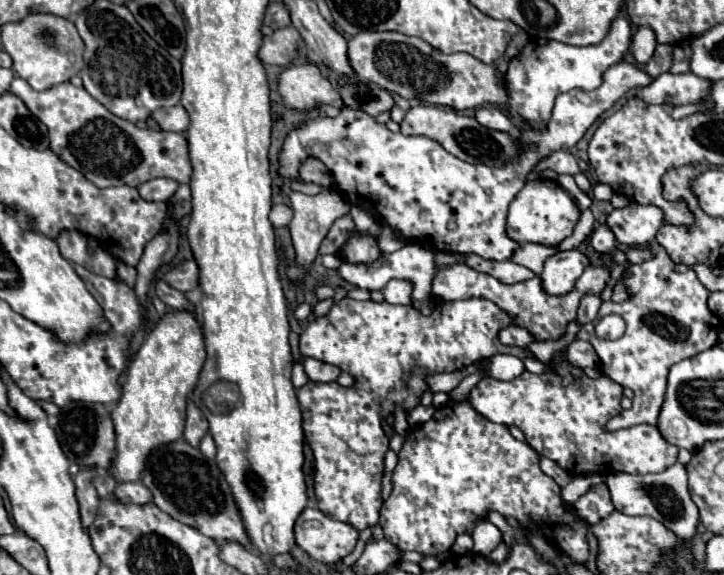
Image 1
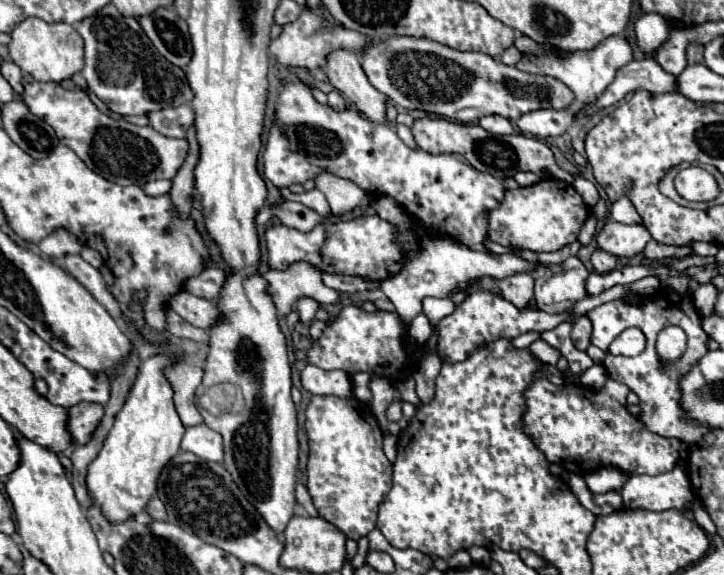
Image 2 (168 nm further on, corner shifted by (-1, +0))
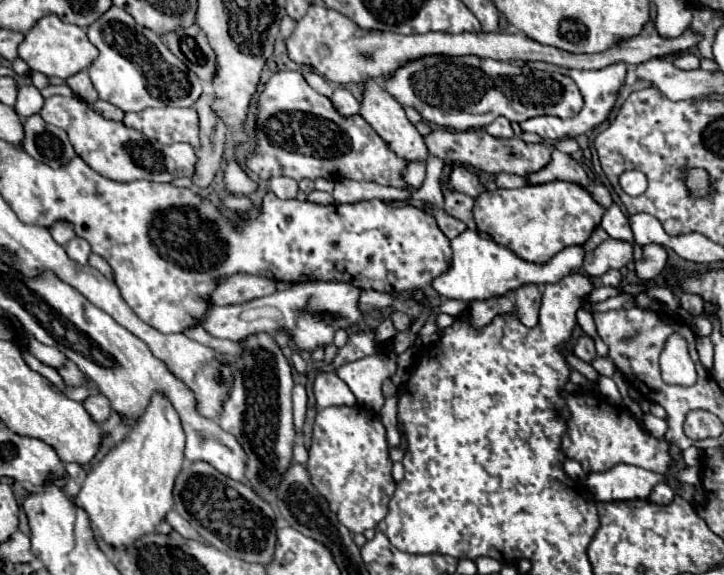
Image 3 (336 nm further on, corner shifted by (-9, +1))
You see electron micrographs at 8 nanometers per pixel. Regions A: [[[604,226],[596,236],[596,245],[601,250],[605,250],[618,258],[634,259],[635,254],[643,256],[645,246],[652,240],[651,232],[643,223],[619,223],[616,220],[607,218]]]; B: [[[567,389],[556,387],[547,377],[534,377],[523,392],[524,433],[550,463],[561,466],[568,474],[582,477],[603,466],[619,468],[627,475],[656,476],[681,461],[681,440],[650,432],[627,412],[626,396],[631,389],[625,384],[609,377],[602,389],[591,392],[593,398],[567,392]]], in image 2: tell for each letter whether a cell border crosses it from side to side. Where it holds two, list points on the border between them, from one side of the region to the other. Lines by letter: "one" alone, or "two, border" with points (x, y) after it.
A: one
B: one

